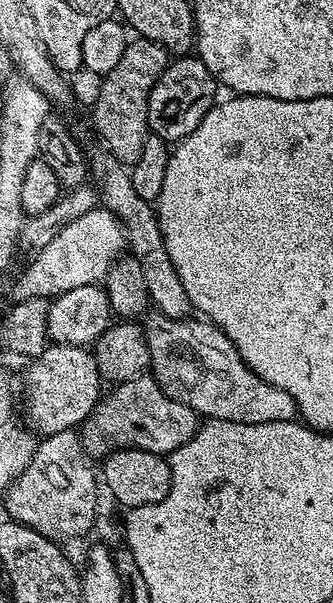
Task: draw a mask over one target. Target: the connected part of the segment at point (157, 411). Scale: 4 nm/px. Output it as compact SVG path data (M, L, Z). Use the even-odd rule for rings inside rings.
M153 375L134 377L131 381L115 384L114 389L105 394L98 402L98 408L82 422L80 436L86 456L91 459L105 458L120 449L139 449L159 455L169 455L182 447L196 435L200 418L192 407L176 403L158 386Z

